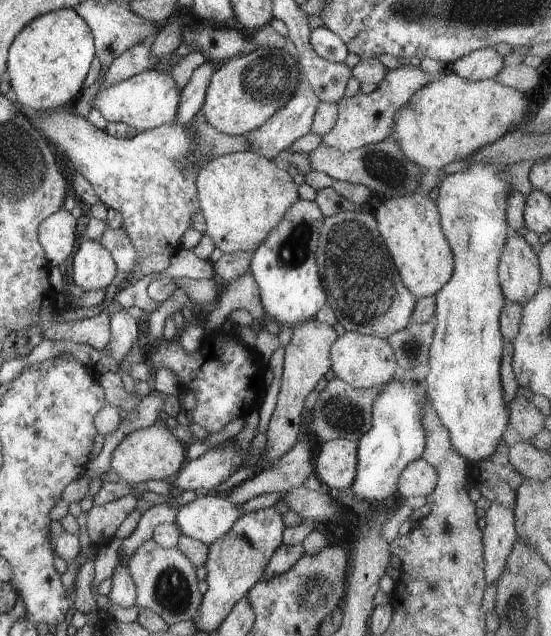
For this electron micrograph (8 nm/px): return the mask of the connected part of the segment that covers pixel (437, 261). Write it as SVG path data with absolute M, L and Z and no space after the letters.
M412 193L377 200L373 207L378 232L394 261L404 286L418 298L435 295L453 273L453 254L440 226L435 201L428 195Z

